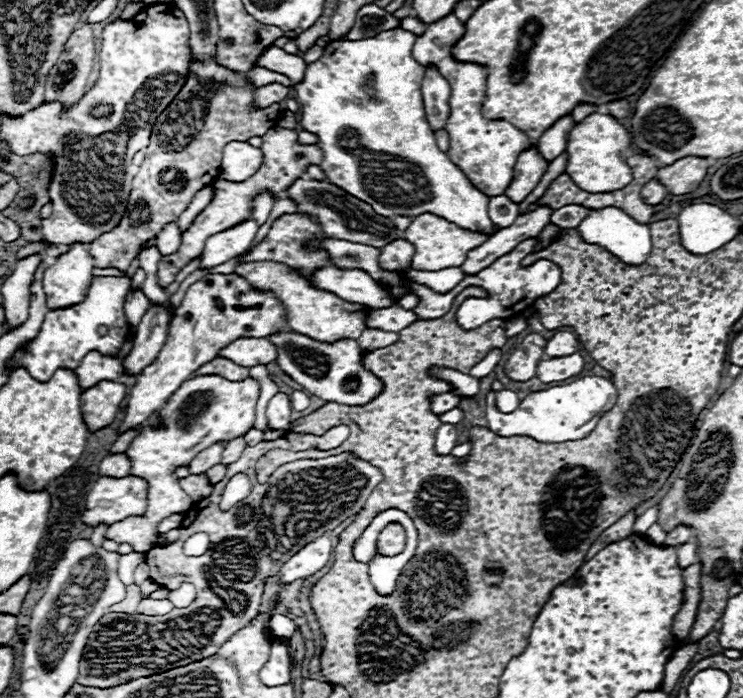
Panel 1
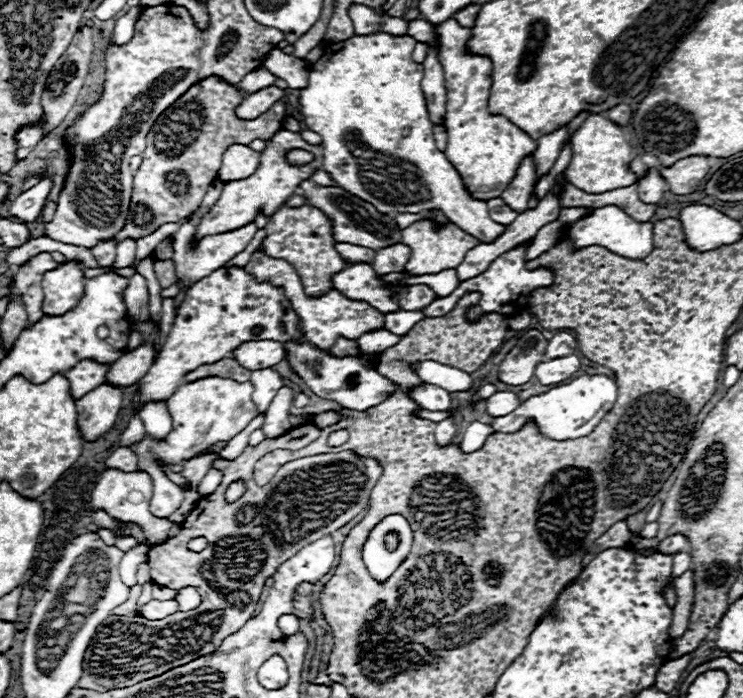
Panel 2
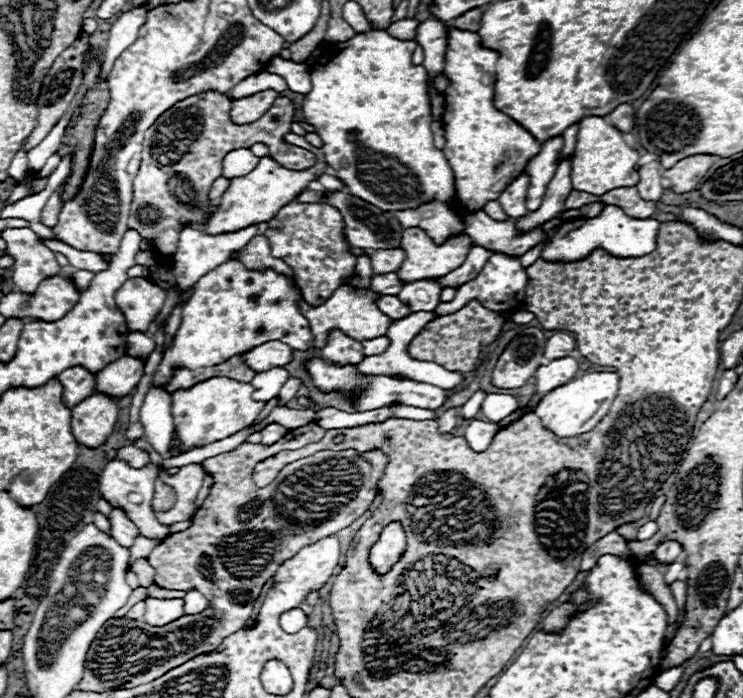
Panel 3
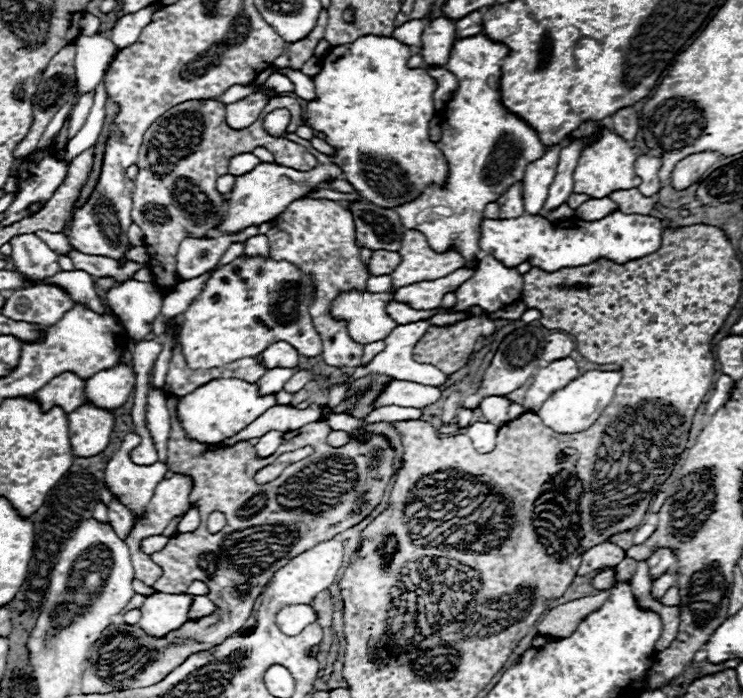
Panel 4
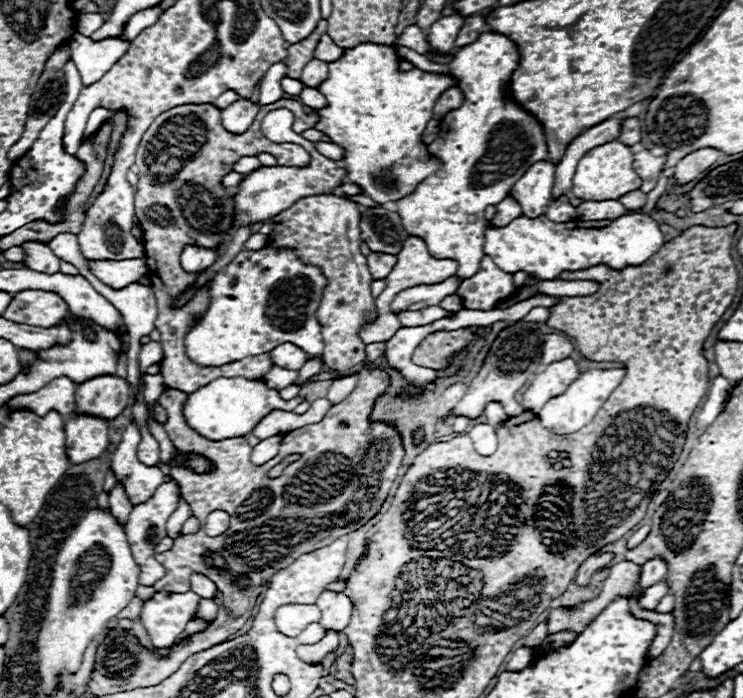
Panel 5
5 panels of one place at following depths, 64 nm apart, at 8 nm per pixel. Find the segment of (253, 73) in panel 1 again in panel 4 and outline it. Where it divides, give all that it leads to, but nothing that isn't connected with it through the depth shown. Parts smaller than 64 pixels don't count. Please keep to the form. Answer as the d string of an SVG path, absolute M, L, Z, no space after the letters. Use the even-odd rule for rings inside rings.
M272 72L260 90L274 90L278 94L284 94L284 92L292 92L294 86L286 76L282 76L278 72ZM252 82L252 84L246 84L246 86L240 86L240 84L236 84L234 88L228 88L218 100L222 100L224 104L232 104L232 102L238 102L238 100L242 100L242 98L246 98L246 96L250 96L252 92L256 90L256 82Z

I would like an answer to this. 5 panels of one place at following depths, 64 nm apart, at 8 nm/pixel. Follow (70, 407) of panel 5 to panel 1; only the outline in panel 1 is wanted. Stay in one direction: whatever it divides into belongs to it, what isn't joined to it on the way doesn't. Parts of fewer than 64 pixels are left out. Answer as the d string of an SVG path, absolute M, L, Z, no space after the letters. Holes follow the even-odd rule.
M128 336L128 338L124 340L124 344L120 346L116 358L104 356L104 354L100 354L100 352L88 352L88 356L86 356L86 358L82 360L82 364L76 368L82 390L86 390L86 388L90 388L92 384L102 382L102 380L120 380L120 378L126 374L126 370L124 370L124 360L126 360L126 356L130 354L132 346L134 346L134 340L132 340L132 336Z

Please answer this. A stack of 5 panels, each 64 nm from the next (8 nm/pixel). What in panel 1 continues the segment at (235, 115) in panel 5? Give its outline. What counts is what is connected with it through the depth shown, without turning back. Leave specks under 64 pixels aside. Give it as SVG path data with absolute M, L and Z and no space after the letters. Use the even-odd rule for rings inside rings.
M266 84L266 86L262 86L262 88L256 90L254 102L256 102L258 106L264 106L264 108L266 108L266 106L270 106L270 104L274 104L274 102L284 100L288 94L290 94L290 86Z

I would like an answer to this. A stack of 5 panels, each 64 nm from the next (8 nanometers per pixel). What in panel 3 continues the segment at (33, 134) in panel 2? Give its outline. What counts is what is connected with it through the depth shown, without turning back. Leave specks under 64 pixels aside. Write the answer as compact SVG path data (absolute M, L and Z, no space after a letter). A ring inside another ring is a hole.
M26 140L22 142L22 150L17 152L8 170L8 174L16 180L22 180L29 175L28 158L26 158L28 152L24 149L25 144Z

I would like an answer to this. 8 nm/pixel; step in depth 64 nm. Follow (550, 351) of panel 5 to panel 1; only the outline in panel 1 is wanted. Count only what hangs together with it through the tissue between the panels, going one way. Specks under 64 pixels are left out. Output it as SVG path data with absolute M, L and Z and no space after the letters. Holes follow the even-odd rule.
M556 332L546 344L546 356L566 356L580 350L580 340L572 332Z

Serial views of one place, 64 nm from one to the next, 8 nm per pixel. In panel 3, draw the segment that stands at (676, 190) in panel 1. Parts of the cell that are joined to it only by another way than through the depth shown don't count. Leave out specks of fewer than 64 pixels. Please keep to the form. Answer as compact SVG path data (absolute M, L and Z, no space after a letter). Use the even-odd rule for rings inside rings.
M698 154L698 156L688 156L680 162L676 162L670 170L664 170L664 178L668 178L672 182L672 192L676 194L684 194L694 190L700 180L704 178L704 174L708 172L708 168L712 166L712 158L710 154Z

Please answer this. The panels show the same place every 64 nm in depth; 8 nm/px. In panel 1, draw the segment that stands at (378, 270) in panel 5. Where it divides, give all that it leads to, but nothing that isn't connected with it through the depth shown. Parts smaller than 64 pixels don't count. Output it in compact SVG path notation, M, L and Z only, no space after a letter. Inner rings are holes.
M398 238L398 240L394 240L394 242L390 242L382 248L380 266L386 268L386 270L404 272L412 264L412 256L414 256L414 244Z

